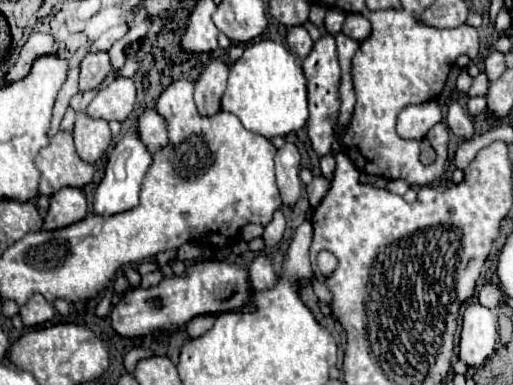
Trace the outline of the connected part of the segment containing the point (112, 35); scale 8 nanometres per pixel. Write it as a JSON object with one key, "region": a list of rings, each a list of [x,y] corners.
{"region":[[[123,23],[119,29],[105,31],[105,33],[103,33],[103,35],[101,35],[93,45],[91,45],[91,51],[93,51],[93,53],[97,53],[97,51],[109,51],[111,45],[127,33],[127,29],[129,29],[129,23]]]}

